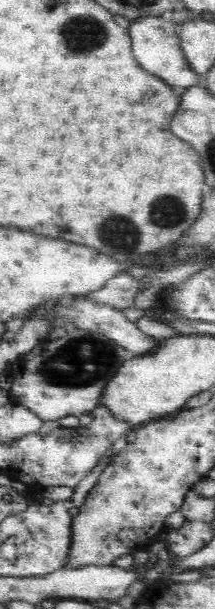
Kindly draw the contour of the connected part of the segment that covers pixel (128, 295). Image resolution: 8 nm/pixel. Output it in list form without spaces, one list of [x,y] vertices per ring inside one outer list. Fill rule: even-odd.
[[[121,271],[115,274],[115,277],[107,280],[103,287],[100,287],[97,291],[89,292],[81,298],[94,301],[99,305],[107,305],[123,310],[133,307],[135,294],[142,285],[132,280],[127,272]]]

